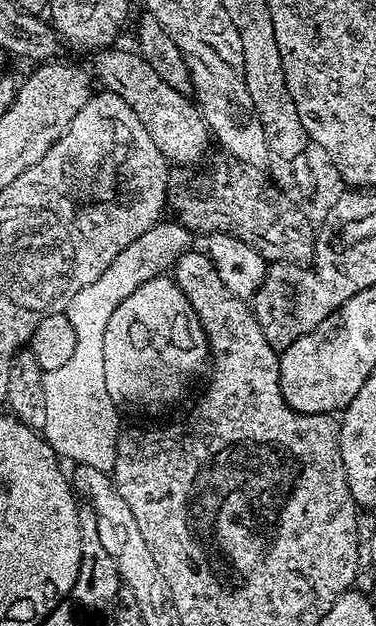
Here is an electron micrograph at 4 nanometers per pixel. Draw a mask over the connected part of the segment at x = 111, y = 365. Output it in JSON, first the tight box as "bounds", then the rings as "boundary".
{"bounds":[104,275,211,405],"boundary":[[[169,275],[154,276],[140,286],[120,306],[112,318],[108,318],[108,330],[104,330],[104,379],[108,381],[108,394],[119,405],[166,404],[174,400],[190,384],[193,376],[207,371],[211,359],[210,342],[192,302],[179,284]]]}

